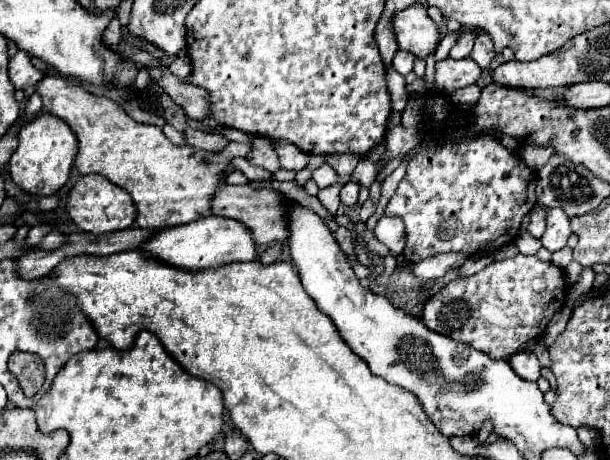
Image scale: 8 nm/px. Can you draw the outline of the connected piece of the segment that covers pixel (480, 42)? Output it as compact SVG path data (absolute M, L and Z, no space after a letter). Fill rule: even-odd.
M473 29L475 33L475 47L473 47L470 57L479 65L479 67L489 67L495 51L493 51L493 43L491 37L481 31L481 29Z

